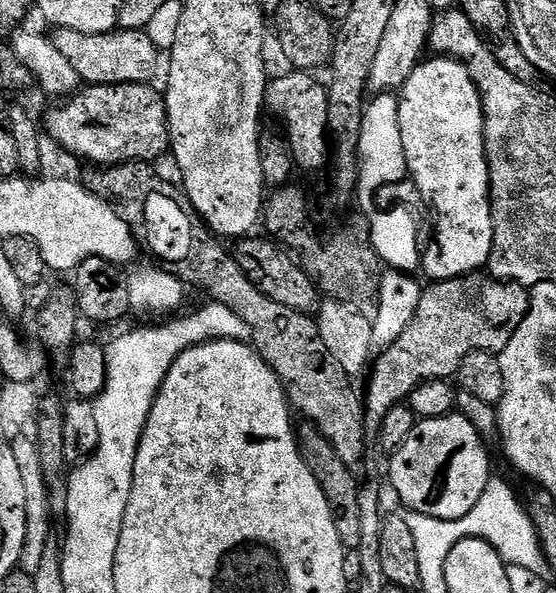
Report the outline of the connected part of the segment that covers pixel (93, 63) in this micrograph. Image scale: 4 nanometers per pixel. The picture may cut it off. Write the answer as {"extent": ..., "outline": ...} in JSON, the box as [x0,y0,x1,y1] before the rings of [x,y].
{"extent":[51,29,162,86],"outline":[[[57,29],[51,35],[54,48],[70,60],[74,72],[78,72],[81,83],[94,86],[125,86],[131,82],[145,84],[153,81],[156,65],[162,58],[161,51],[150,40],[144,30],[115,29],[111,34],[87,34],[73,30]]]}

